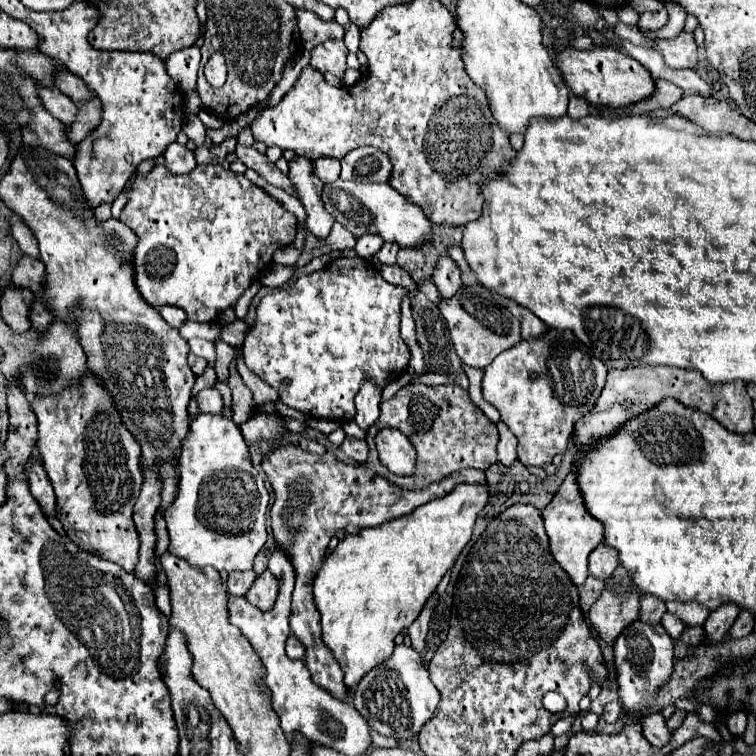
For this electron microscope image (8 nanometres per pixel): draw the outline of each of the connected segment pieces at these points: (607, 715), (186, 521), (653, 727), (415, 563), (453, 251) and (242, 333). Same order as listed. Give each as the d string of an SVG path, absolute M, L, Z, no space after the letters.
M610 702L610 704L604 706L604 714L602 714L602 718L604 718L608 724L614 724L614 722L618 720L620 714L622 714L622 706L620 706L620 702Z
M200 414L192 426L188 438L182 442L180 454L180 490L174 504L166 510L164 518L170 534L168 552L184 558L194 568L212 566L218 572L226 570L250 570L254 556L262 550L266 542L266 510L268 510L268 490L262 476L252 466L248 444L232 418Z
M650 714L650 716L642 718L642 734L656 748L668 744L668 740L670 740L670 730L666 728L662 714Z
M458 484L446 496L426 502L406 516L374 528L362 528L358 534L348 534L322 562L322 568L312 582L314 604L322 616L322 640L342 666L348 688L354 688L368 670L392 654L394 638L404 626L410 626L418 618L438 582L454 566L458 554L472 536L478 514L484 510L488 500L490 492L486 484Z
M452 246L452 248L448 250L448 254L450 254L450 258L458 264L458 268L460 268L462 272L468 272L468 262L466 262L464 252L462 252L462 248L460 248L460 246Z
M234 320L232 324L224 324L222 326L222 340L232 344L232 346L242 346L244 344L244 338L250 330L250 326L244 322L244 320Z

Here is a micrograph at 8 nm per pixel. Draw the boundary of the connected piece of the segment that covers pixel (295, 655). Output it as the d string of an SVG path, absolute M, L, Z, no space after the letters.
M290 636L286 640L286 654L288 654L288 658L292 658L292 660L304 660L304 652L306 652L304 644L298 642L296 636Z

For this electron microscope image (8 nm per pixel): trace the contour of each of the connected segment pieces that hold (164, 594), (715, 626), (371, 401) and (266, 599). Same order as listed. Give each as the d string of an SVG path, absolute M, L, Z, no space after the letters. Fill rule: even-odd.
M162 586L162 588L154 588L154 594L156 594L156 606L168 616L170 614L170 598L168 598L168 586Z
M720 606L720 610L714 610L708 616L708 622L704 622L704 632L710 642L720 642L728 634L732 622L736 620L740 608L738 606Z
M364 382L364 386L360 388L360 394L356 396L356 424L362 430L368 430L380 414L380 392L376 390L376 386L372 386L372 382Z
M266 568L252 584L252 588L246 592L246 600L252 602L254 606L258 606L260 610L268 610L274 606L276 596L278 596L278 588L280 582L276 580L276 576L272 576L272 572Z

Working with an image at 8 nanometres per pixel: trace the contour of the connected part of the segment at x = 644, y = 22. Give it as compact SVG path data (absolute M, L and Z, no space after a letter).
M658 10L658 12L644 12L638 18L638 28L640 30L660 30L668 20L666 10Z

